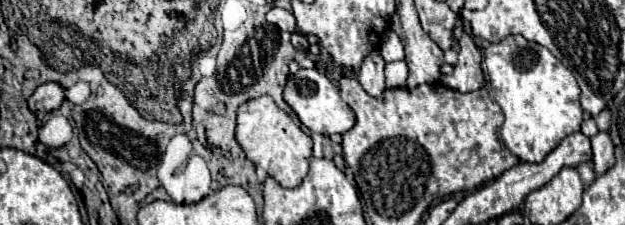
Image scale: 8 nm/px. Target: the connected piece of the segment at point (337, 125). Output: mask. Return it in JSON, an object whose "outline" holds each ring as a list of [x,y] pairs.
{"outline":[[[317,68],[311,70],[299,70],[295,76],[289,76],[283,92],[283,100],[293,108],[297,118],[303,126],[307,126],[311,132],[319,132],[323,136],[331,134],[345,134],[355,124],[355,112],[341,100],[339,88]]]}

